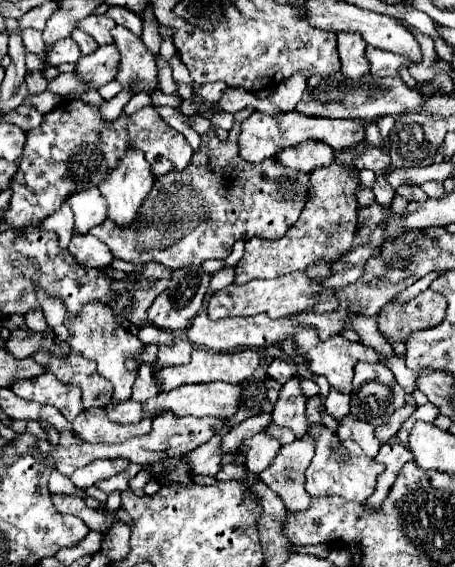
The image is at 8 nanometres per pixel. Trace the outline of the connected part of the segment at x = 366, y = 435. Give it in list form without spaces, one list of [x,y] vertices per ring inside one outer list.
[[[348,414],[344,416],[344,420],[338,424],[336,428],[336,436],[340,440],[354,440],[368,458],[374,458],[378,454],[378,448],[380,448],[380,442],[378,438],[374,436],[374,426],[370,426],[368,422],[362,422],[358,420],[354,414]]]

